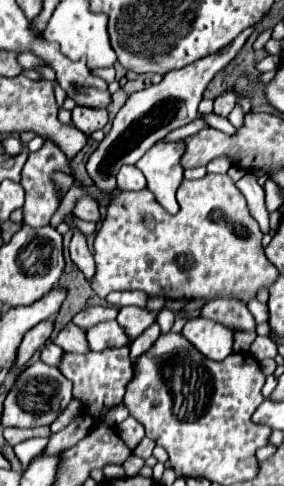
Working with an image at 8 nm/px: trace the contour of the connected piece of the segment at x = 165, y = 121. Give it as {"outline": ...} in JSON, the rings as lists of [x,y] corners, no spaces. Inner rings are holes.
{"outline":[[[255,25],[241,31],[241,35],[233,39],[233,43],[215,51],[213,55],[197,59],[191,65],[185,65],[181,69],[169,71],[161,83],[133,93],[127,99],[127,103],[119,109],[107,137],[99,143],[99,147],[93,151],[93,155],[87,161],[87,173],[95,181],[95,185],[103,189],[105,193],[111,193],[117,187],[113,177],[117,175],[121,165],[137,163],[145,155],[145,151],[153,147],[157,141],[161,141],[169,131],[191,123],[197,117],[197,107],[203,99],[203,91],[209,85],[209,81],[215,77],[217,71],[221,71],[239,53],[239,49],[243,47],[243,43],[253,31],[255,31]]]}

